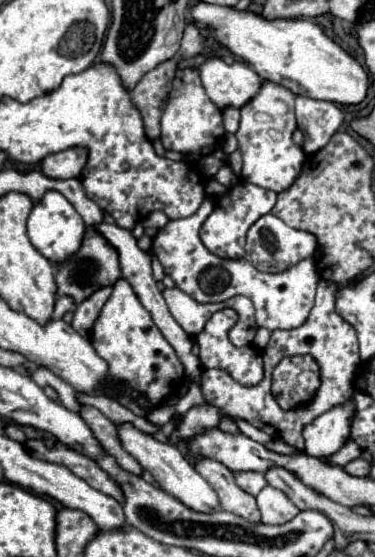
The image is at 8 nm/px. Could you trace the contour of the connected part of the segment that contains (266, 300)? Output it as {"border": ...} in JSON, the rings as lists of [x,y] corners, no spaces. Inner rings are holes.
{"border":[[[205,198],[201,208],[195,214],[179,220],[169,220],[155,234],[151,248],[155,256],[161,260],[165,274],[169,274],[175,280],[175,284],[197,302],[223,302],[237,294],[247,296],[255,306],[257,324],[263,328],[291,330],[301,326],[313,308],[315,288],[319,284],[315,260],[305,258],[297,266],[271,274],[271,272],[259,272],[245,258],[239,258],[239,260],[219,258],[211,254],[199,238],[199,230],[211,212],[213,212],[213,200]]]}

